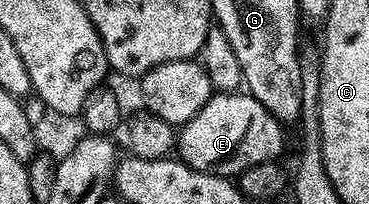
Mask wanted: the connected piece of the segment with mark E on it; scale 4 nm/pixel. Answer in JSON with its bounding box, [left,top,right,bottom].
[177,92,287,179]

